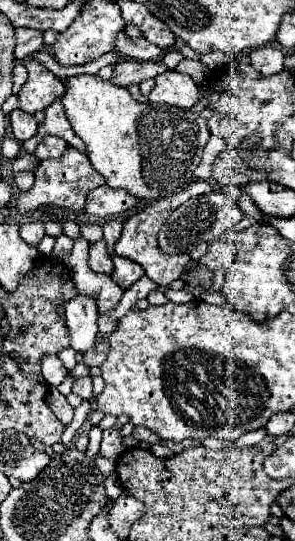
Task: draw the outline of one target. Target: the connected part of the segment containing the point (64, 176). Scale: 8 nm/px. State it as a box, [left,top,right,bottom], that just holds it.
[16,147,106,215]

